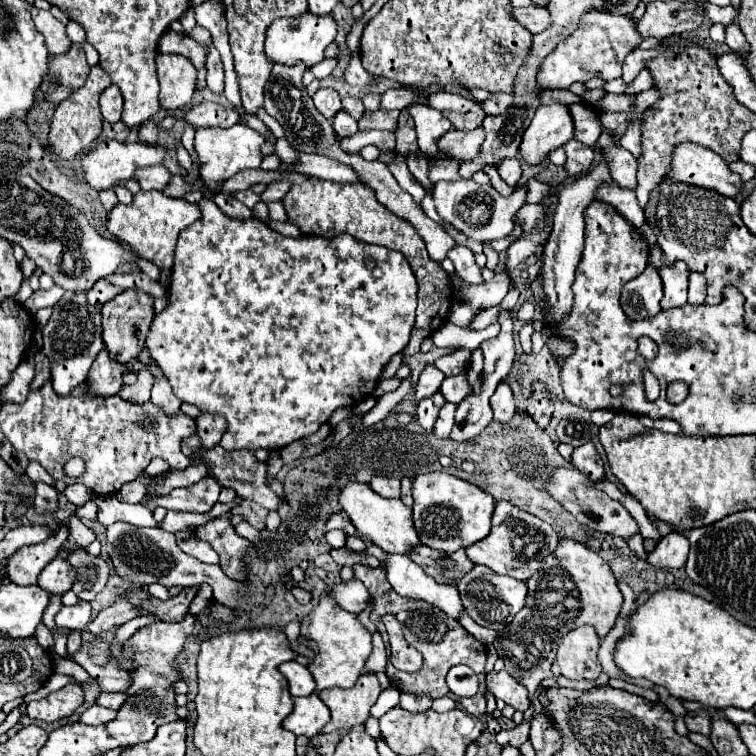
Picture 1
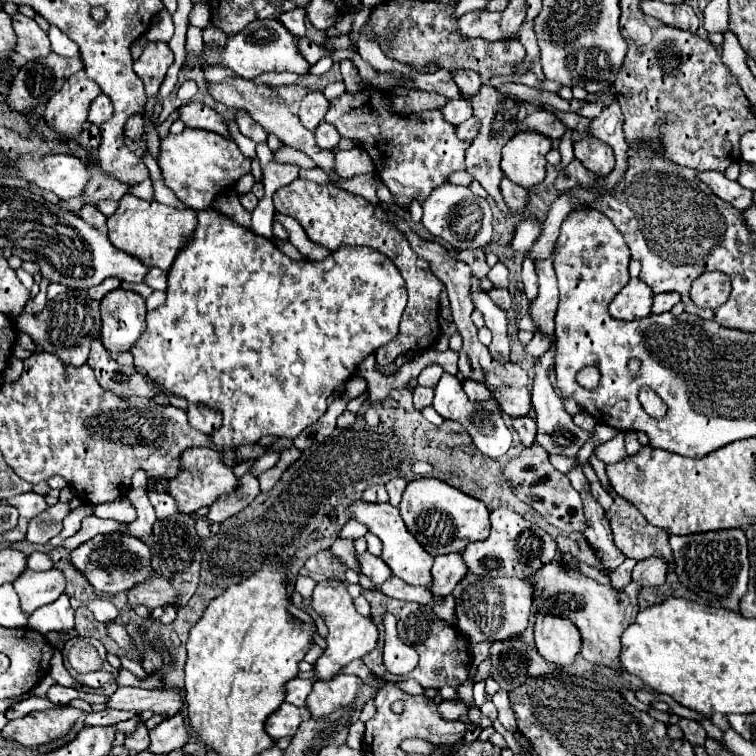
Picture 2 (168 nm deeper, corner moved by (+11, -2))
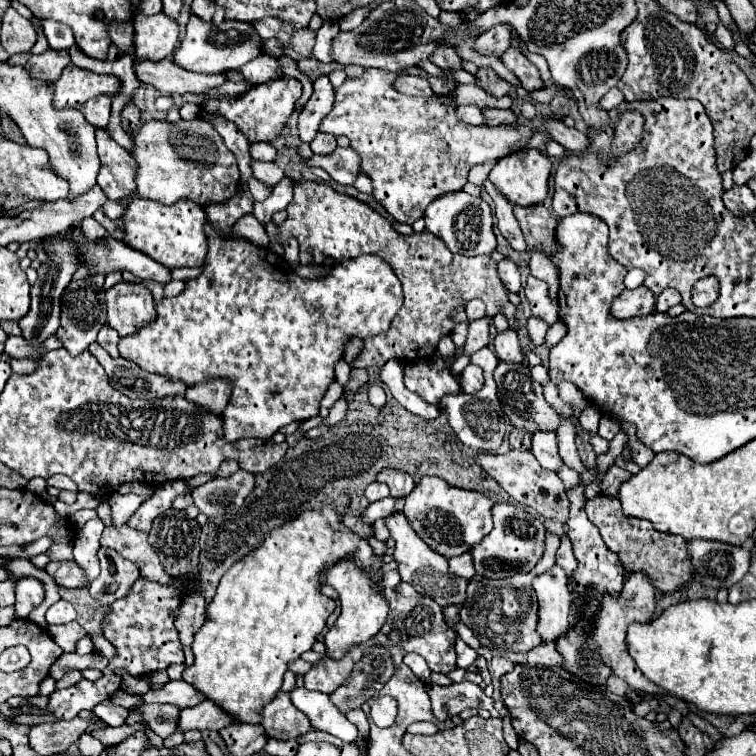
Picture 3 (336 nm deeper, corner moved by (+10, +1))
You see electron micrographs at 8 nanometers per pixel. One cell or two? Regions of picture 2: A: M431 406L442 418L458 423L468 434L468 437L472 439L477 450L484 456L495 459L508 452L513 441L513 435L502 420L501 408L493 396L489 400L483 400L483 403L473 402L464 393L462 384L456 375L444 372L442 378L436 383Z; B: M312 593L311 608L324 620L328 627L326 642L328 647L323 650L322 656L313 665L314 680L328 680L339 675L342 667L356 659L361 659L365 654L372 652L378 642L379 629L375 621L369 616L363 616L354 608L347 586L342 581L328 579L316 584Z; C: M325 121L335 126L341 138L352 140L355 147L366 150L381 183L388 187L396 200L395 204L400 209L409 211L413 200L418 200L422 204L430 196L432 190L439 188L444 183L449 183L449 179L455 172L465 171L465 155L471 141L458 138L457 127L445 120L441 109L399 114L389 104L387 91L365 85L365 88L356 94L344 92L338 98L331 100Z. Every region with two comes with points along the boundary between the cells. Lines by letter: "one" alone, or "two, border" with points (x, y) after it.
A: one
B: one
C: one

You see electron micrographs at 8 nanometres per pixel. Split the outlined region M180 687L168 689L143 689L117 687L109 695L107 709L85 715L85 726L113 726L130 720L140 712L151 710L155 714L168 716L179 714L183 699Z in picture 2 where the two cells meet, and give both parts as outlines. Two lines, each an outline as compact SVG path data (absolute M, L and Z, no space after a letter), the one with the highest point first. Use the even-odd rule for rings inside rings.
M117 687L109 695L107 708L144 712L151 710L155 714L168 716L179 714L183 699L180 687L168 689L143 689L136 687Z
M107 708L99 712L91 712L85 715L85 726L113 726L120 722L130 720L139 712Z

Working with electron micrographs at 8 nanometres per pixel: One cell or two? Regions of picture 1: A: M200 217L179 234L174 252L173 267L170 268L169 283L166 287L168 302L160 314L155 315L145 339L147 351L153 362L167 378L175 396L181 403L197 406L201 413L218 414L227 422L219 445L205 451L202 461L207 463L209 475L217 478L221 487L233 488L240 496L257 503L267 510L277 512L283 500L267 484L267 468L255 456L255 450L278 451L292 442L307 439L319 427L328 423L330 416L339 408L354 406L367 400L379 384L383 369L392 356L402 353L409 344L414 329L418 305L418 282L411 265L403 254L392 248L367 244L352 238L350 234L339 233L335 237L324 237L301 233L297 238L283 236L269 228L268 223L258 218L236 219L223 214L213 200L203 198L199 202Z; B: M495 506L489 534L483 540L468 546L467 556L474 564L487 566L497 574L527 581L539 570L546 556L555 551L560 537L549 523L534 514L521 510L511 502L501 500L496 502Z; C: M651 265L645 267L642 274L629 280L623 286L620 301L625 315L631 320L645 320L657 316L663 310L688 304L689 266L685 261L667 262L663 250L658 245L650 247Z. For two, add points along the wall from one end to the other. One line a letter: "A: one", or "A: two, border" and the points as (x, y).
A: two, border (219, 445), (228, 450), (248, 449), (252, 451)
B: one
C: two, border (651, 265), (660, 275), (663, 295), (659, 304), (662, 310)

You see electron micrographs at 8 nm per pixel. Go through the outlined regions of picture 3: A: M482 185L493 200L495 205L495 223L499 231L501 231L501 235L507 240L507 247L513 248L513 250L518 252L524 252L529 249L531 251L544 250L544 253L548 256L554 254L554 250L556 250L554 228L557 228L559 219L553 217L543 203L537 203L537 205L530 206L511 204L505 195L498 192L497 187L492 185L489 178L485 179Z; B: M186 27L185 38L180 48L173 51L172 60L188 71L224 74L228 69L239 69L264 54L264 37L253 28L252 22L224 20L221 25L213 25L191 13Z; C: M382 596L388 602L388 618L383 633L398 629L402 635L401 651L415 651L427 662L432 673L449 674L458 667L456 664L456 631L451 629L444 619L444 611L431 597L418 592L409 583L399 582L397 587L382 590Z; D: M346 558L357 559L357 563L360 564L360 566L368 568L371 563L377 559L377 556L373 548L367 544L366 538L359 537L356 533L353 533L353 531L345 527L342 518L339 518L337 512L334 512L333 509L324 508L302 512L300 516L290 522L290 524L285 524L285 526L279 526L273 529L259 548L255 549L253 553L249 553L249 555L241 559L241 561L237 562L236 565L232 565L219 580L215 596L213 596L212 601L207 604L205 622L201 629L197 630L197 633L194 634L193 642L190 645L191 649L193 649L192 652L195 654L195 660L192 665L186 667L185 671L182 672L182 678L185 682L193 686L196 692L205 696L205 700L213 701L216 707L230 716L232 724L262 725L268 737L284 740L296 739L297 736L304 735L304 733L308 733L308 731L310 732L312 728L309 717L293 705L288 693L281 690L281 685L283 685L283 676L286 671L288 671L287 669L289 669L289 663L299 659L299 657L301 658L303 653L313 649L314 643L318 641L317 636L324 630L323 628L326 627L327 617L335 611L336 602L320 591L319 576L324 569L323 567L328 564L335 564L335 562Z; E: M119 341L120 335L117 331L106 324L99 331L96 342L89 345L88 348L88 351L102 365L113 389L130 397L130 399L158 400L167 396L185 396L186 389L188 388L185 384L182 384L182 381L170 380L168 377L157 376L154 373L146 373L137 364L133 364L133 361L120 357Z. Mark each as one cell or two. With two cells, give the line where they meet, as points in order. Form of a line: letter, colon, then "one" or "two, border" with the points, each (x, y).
A: two, border (513, 204), (512, 211), (514, 217), (528, 248)
B: one
C: one
D: two, border (281, 691), (262, 708), (262, 724)
E: two, border (95, 342), (98, 342), (112, 356), (119, 356)

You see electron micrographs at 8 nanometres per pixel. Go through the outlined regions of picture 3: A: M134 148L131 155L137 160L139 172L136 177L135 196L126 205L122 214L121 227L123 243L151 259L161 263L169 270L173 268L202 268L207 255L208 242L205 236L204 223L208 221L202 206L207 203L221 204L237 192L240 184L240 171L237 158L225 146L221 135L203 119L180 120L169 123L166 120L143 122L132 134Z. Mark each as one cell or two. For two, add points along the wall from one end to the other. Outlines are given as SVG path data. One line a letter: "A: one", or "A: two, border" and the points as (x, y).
A: two, border (138, 196), (158, 200), (165, 204), (171, 204), (180, 198), (188, 198), (201, 206)

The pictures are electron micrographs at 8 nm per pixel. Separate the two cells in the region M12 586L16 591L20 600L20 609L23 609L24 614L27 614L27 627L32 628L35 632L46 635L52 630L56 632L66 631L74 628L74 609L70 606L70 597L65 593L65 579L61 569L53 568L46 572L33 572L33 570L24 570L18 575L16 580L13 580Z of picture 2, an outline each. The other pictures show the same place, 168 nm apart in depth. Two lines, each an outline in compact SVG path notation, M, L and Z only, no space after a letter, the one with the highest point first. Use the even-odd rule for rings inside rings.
M53 568L46 572L24 570L13 580L12 586L20 600L20 609L27 616L41 606L47 606L65 593L65 579L61 569Z
M63 593L51 604L47 606L41 606L38 610L34 611L32 615L28 617L27 627L32 628L35 632L40 632L40 634L46 635L52 630L56 632L66 631L74 628L74 609L70 606L70 597L66 593Z

